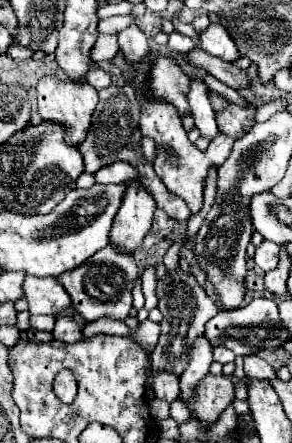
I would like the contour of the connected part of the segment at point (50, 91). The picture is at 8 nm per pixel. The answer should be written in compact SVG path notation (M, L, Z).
M44 75L38 81L36 93L38 93L38 113L40 113L40 117L46 119L46 121L56 121L56 123L66 125L70 129L68 143L72 143L72 145L80 143L88 133L92 111L96 109L96 103L98 103L98 91L90 83L60 81L56 75Z

